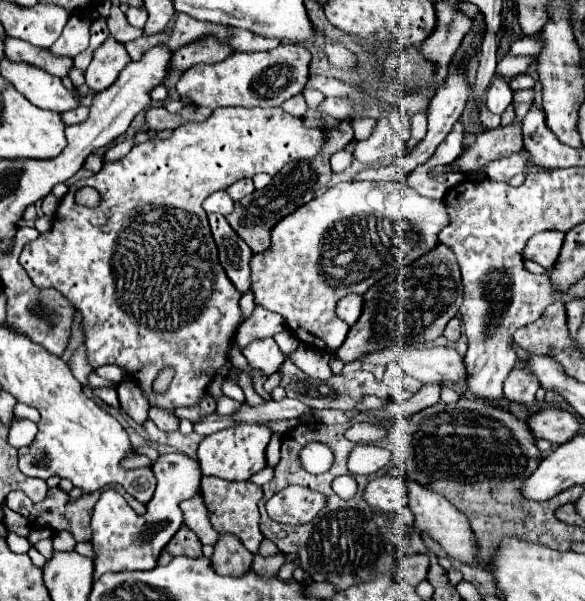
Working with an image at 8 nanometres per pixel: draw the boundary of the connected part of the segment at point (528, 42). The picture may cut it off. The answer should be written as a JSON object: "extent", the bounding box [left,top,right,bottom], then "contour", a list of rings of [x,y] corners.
{"extent":[507,37,542,56],"contour":[[[525,37],[514,42],[507,55],[538,56],[542,48],[541,40],[533,37]]]}

